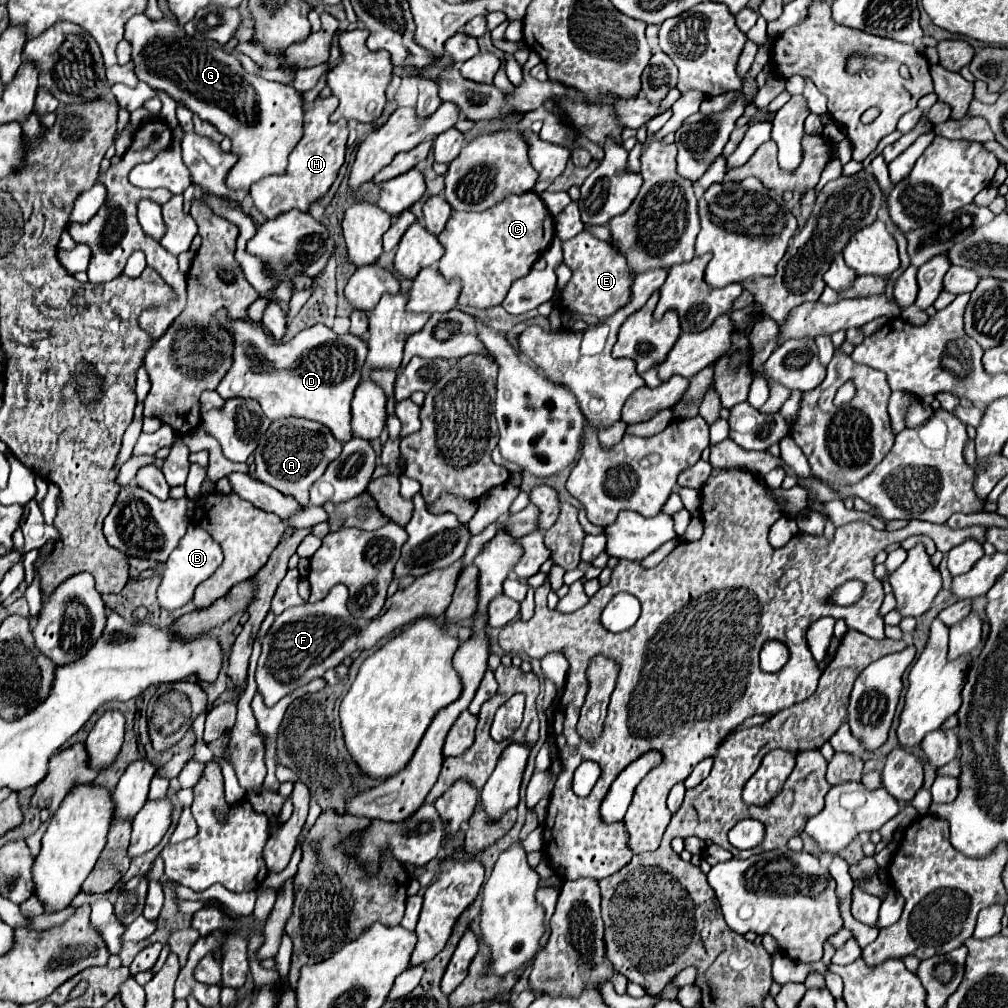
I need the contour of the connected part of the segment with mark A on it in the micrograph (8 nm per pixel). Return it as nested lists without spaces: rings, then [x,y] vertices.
[[[282,418],[272,422],[260,438],[258,448],[254,450],[256,472],[252,476],[282,494],[296,498],[300,506],[308,506],[310,486],[324,474],[328,464],[340,456],[340,452],[342,444],[332,438],[332,432],[326,426],[302,418]]]

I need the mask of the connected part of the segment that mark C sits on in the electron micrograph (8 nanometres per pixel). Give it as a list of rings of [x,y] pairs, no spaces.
[[[524,192],[520,196],[508,196],[500,204],[484,210],[484,212],[454,212],[438,236],[444,246],[444,256],[438,262],[438,270],[444,278],[452,280],[456,276],[462,278],[462,294],[458,306],[474,306],[474,308],[492,308],[502,304],[506,298],[510,284],[522,276],[526,276],[532,264],[544,254],[554,238],[554,216],[548,212],[544,202],[534,192]]]

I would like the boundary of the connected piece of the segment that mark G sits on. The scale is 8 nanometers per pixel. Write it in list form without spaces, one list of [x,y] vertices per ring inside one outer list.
[[[144,14],[132,16],[128,20],[124,40],[132,44],[134,74],[140,82],[146,82],[152,90],[166,92],[170,98],[174,98],[176,104],[186,106],[200,120],[210,122],[224,136],[232,140],[232,152],[238,154],[240,160],[228,174],[228,180],[226,180],[228,188],[250,190],[250,186],[264,176],[284,174],[286,164],[288,164],[288,154],[294,150],[294,146],[302,138],[304,106],[302,106],[300,94],[292,86],[286,86],[280,82],[268,82],[264,78],[248,74],[234,54],[224,52],[220,48],[212,48],[210,44],[200,42],[196,38],[190,38],[182,26],[178,26],[176,22],[168,18],[150,20]]]

